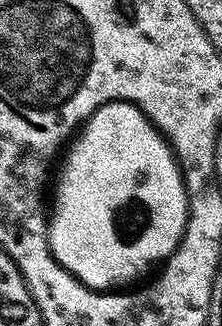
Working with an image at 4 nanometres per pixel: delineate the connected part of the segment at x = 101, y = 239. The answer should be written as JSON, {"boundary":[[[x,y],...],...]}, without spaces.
{"boundary":[[[111,101],[109,104],[101,106],[92,117],[88,117],[83,122],[78,132],[74,134],[73,140],[66,146],[65,152],[58,162],[57,173],[58,169],[59,178],[56,181],[54,178],[53,181],[55,202],[52,205],[50,202],[49,205],[47,246],[51,249],[51,254],[57,259],[57,263],[61,263],[61,267],[65,267],[65,271],[72,273],[82,285],[104,291],[115,291],[120,287],[130,286],[140,280],[138,277],[142,273],[148,272],[147,274],[150,274],[156,266],[166,261],[172,251],[178,247],[187,226],[187,188],[183,182],[183,173],[179,170],[179,161],[175,158],[175,153],[171,150],[167,140],[159,134],[155,124],[136,105],[130,105],[127,101]]]}

